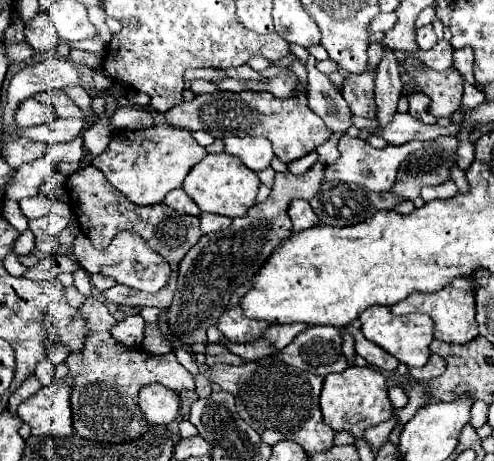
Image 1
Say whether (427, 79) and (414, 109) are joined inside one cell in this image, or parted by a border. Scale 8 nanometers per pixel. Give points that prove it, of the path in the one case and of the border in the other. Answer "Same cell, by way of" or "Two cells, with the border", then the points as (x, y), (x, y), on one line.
Two cells, with the border (408, 97), (409, 94), (412, 93), (423, 93), (425, 94), (425, 96), (428, 96), (431, 99), (431, 114), (435, 116), (435, 118), (437, 119)

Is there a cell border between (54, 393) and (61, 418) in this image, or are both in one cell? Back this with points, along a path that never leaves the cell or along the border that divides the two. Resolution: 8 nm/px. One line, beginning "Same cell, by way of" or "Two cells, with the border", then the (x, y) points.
Same cell, by way of (58, 406)

